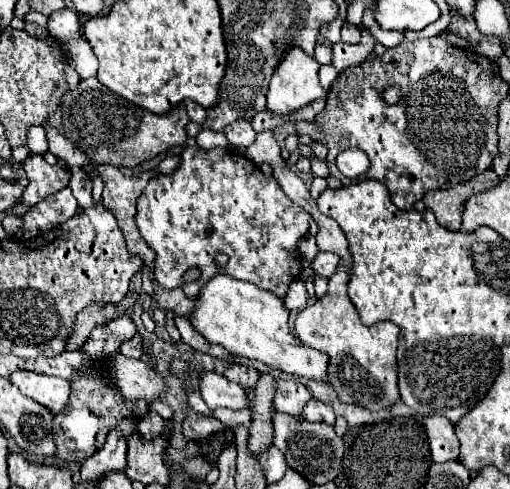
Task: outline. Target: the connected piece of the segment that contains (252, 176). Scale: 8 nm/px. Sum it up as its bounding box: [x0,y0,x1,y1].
[136,146,312,300]

